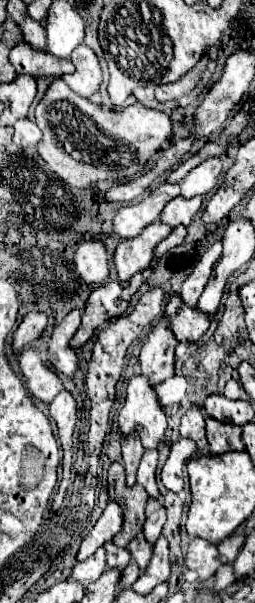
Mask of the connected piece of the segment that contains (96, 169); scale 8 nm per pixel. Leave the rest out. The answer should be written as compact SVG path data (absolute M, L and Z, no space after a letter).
M54 78L48 84L46 94L38 102L34 116L38 128L42 130L42 140L38 142L38 154L50 166L50 170L58 166L58 176L76 188L86 188L106 178L128 180L136 172L144 172L144 168L162 148L162 142L172 136L172 120L164 112L150 110L142 104L132 104L122 110L104 110L102 106L92 104L90 100L80 98L76 92L72 92L62 78Z

